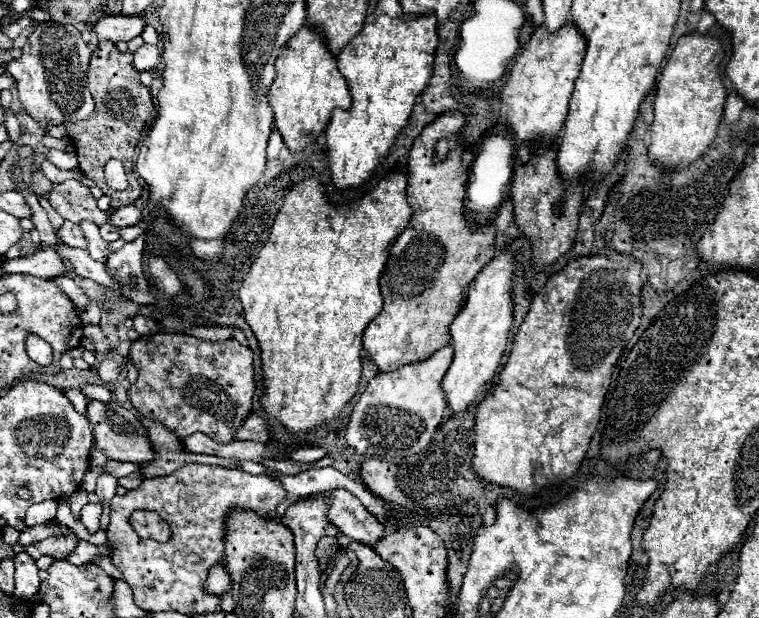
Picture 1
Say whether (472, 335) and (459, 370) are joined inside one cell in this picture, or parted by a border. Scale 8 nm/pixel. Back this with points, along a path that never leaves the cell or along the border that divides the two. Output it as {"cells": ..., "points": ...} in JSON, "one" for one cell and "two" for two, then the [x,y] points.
{"cells":"one","points":[[467,353]]}

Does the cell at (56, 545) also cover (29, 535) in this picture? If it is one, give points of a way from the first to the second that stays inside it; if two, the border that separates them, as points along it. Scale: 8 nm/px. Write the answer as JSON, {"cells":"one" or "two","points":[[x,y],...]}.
{"cells":"two","points":[[25,546],[35,544],[36,542],[43,541],[52,536],[66,535],[71,530]]}

